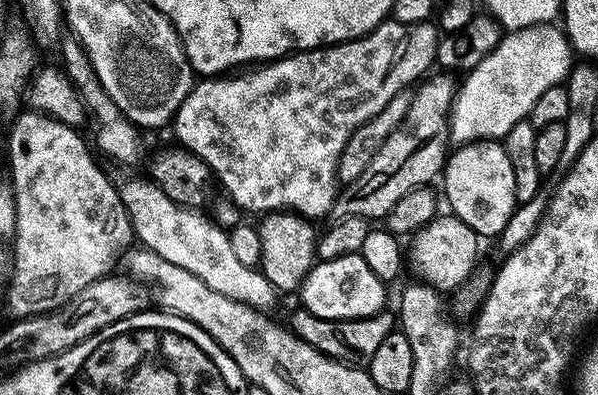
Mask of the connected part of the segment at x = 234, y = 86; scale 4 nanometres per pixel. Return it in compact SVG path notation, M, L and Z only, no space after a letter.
M387 21L370 35L351 43L295 53L233 77L207 78L195 86L178 110L177 142L206 162L213 178L222 182L228 199L241 212L251 211L257 217L271 212L294 212L317 221L329 216L338 201L338 164L348 141L352 141L354 132L395 102L405 87L413 88L431 74L430 66L433 68L438 61L439 38L439 28L433 22L400 25Z

